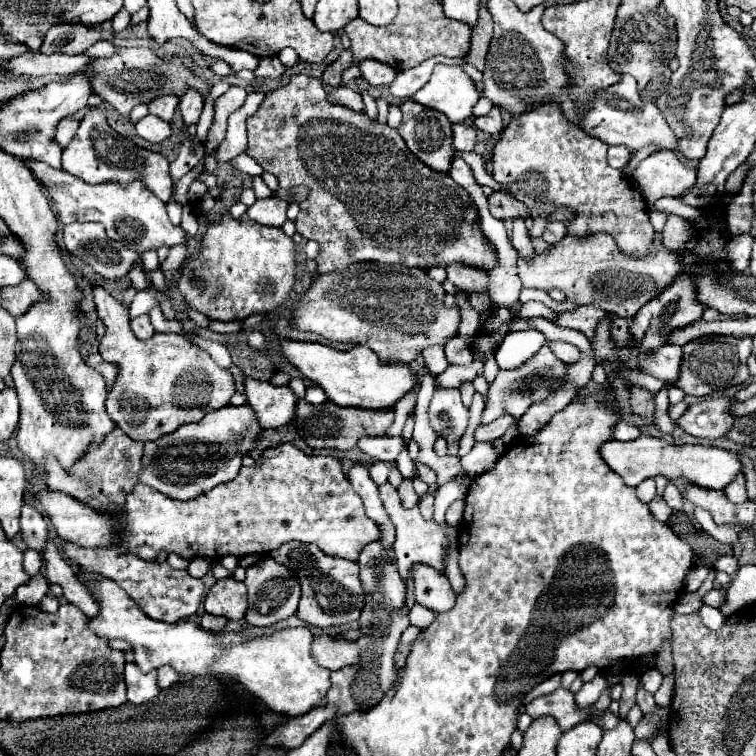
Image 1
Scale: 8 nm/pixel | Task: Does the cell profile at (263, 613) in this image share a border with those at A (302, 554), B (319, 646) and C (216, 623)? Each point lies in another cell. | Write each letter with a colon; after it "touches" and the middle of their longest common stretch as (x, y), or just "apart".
A: touches (293, 574)
B: apart
C: apart

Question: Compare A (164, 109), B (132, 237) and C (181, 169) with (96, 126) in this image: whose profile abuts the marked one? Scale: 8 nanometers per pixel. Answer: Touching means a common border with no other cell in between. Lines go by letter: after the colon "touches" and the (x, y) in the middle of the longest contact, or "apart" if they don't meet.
A: apart
B: touches (115, 182)
C: touches (169, 173)

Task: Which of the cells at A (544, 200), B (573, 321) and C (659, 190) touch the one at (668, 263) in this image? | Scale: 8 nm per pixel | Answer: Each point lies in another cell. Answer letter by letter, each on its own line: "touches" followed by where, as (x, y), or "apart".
A: touches (614, 241)
B: touches (598, 307)
C: apart

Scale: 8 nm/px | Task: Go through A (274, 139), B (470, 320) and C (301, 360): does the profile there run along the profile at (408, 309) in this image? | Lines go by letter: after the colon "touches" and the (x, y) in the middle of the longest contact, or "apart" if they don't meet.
A: touches (369, 260)
B: touches (460, 321)
C: touches (377, 355)

